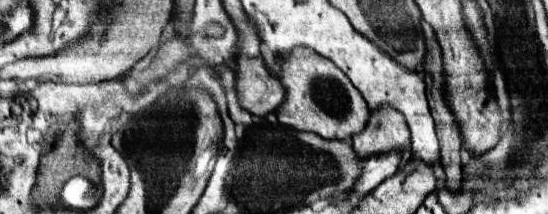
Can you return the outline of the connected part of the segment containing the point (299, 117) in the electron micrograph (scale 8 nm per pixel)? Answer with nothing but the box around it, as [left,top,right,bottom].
[269,49,369,139]

